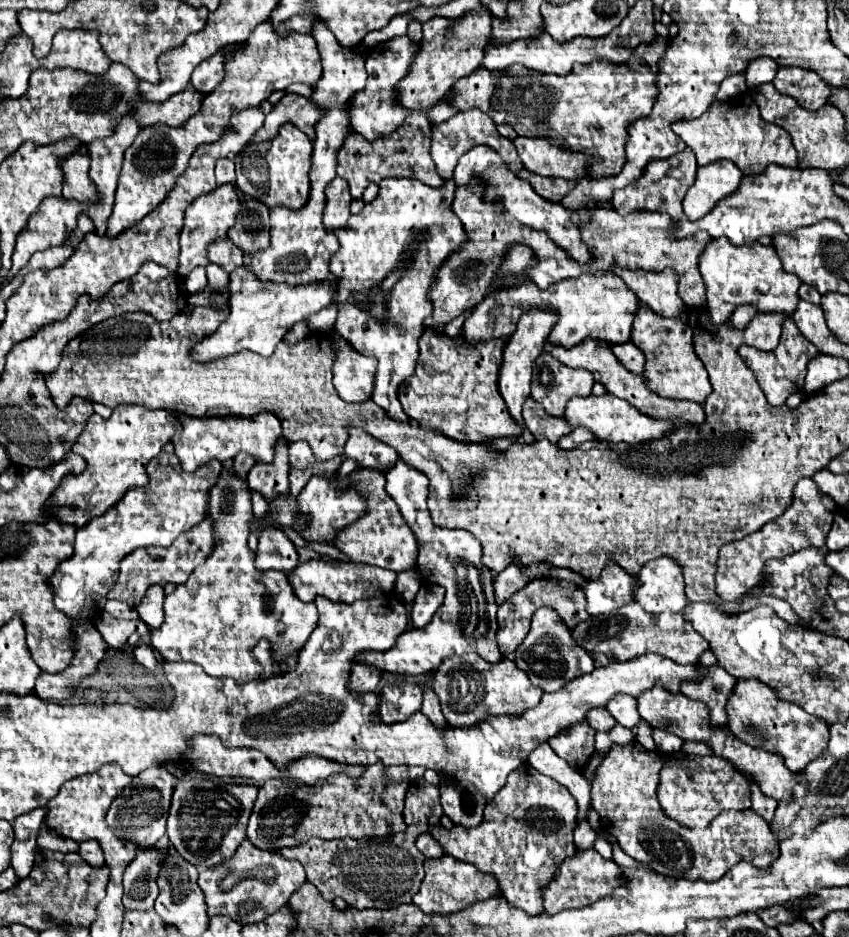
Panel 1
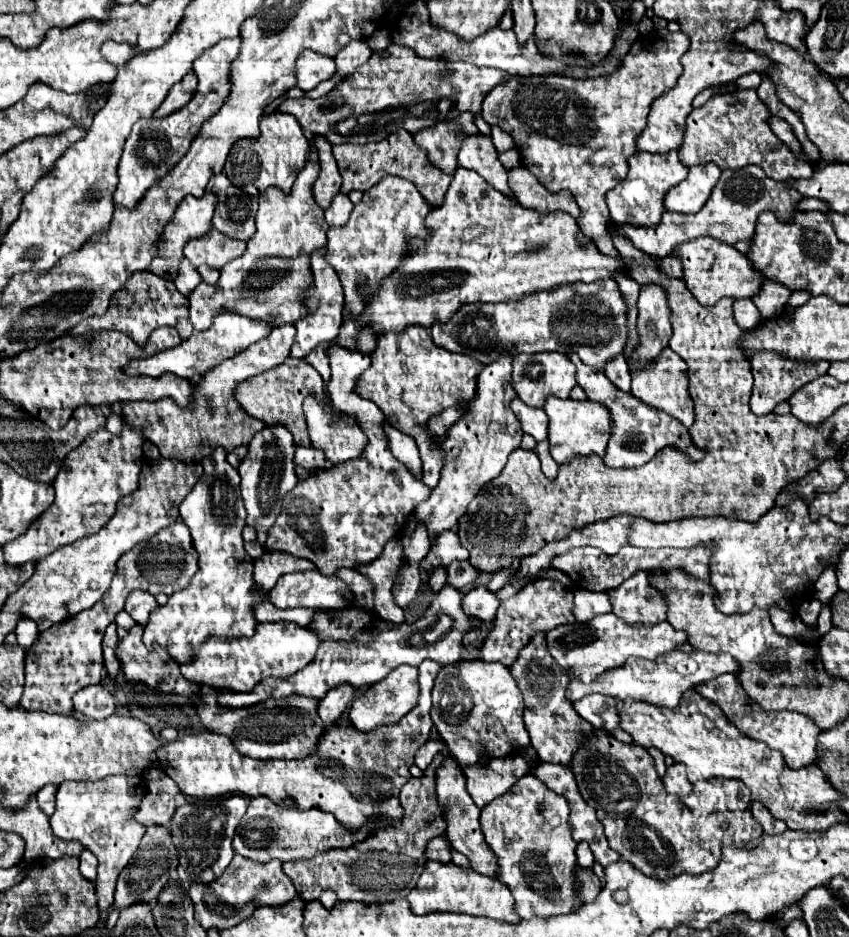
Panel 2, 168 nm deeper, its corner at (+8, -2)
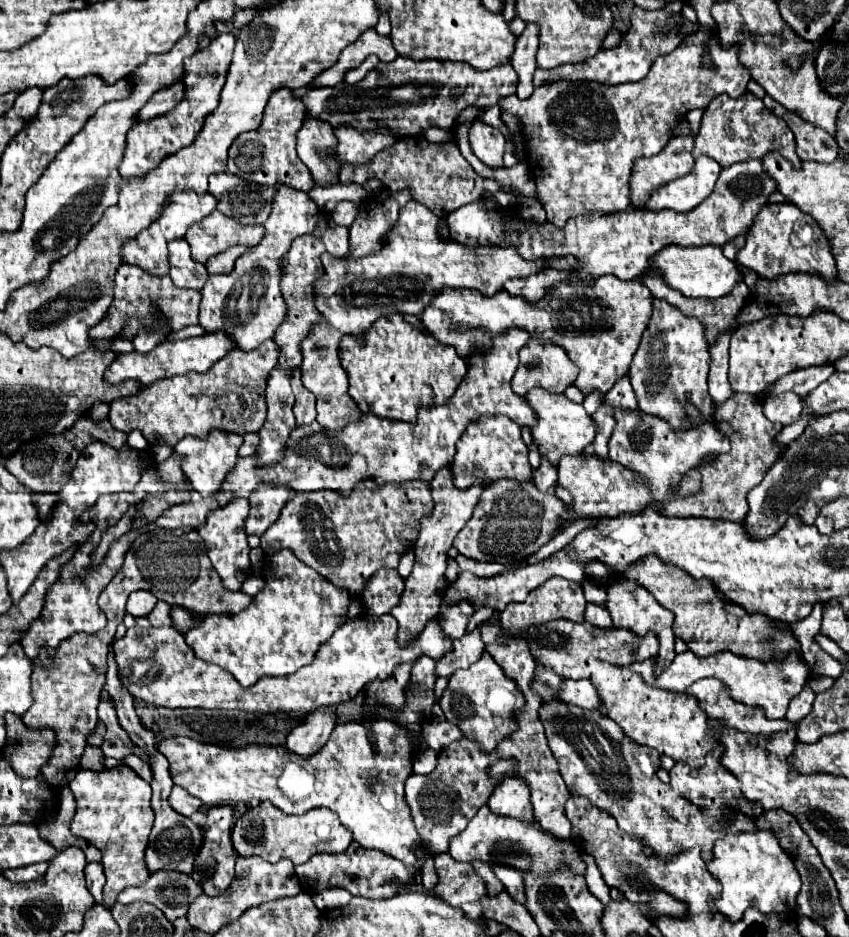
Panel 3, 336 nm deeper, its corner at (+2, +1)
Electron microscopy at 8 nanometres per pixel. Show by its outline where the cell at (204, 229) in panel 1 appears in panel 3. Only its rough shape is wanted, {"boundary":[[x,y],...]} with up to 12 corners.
{"boundary":[[174,190],[122,262],[168,274],[168,242],[212,214],[214,196]]}

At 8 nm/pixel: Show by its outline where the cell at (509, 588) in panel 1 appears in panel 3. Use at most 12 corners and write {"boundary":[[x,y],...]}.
{"boundary":[[458,602],[440,614],[438,624],[450,640],[464,636],[474,608]]}

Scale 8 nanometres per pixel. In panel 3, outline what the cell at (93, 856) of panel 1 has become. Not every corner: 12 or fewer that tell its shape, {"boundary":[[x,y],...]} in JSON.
{"boundary":[[102,864],[86,866],[86,882],[96,904],[102,904],[106,882]]}

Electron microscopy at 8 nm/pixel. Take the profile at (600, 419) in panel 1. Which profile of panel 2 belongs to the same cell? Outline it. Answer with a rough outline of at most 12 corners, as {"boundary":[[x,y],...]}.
{"boundary":[[548,397],[550,453],[604,457],[612,415],[602,403]]}

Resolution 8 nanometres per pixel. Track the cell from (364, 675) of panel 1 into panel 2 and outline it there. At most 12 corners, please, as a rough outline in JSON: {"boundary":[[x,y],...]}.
{"boundary":[[348,683],[328,691],[318,703],[324,725],[346,711],[356,689]]}

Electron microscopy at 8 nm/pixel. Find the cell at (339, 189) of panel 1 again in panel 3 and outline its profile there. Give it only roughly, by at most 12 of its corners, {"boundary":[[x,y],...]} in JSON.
{"boundary":[[308,114],[298,156],[320,186],[338,182],[334,128]]}

